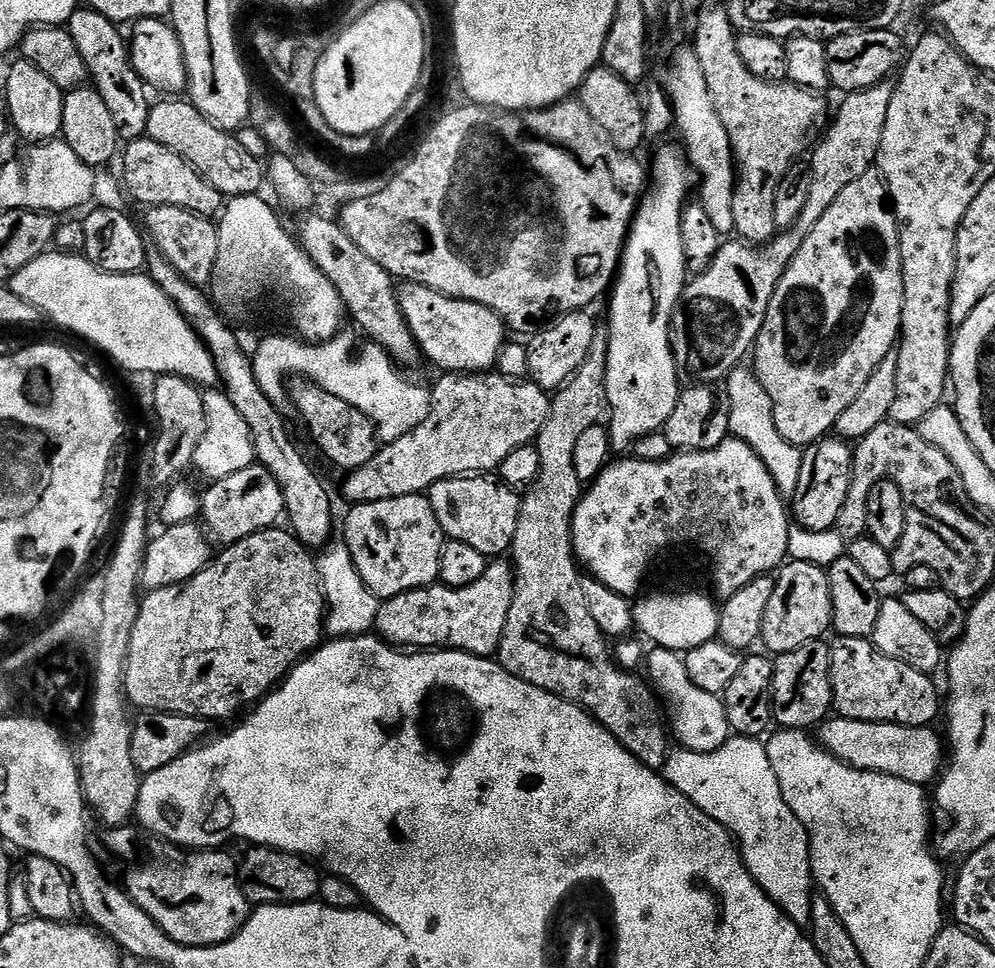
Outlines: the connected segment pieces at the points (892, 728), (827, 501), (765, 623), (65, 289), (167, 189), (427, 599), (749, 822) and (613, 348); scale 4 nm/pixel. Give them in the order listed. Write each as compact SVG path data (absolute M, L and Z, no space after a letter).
M836 716L819 725L818 740L830 755L852 768L928 786L941 775L942 765L946 760L946 748L942 743L941 733L939 736L934 729L932 726L915 728L890 722L862 722Z
M829 434L803 449L798 486L790 498L790 516L799 527L811 532L830 532L835 529L838 513L846 503L846 494L850 494L853 451L853 445L849 441L842 440L835 434Z
M792 560L785 563L779 569L776 576L774 594L770 597L770 603L766 610L766 618L762 618L762 634L760 639L763 647L768 647L769 650L767 649L767 651L772 654L798 650L798 646L802 646L806 642L827 637L826 634L830 632L831 628L832 598L830 596L830 582L828 581L827 571L821 565L811 564L810 562Z
M49 250L34 258L34 262L26 262L26 266L22 266L22 270L12 276L10 287L14 294L18 294L18 298L34 306L37 313L44 315L45 312L58 327L68 332L77 332L82 339L97 344L128 372L154 372L157 377L181 376L204 390L217 387L220 376L211 352L191 320L180 312L174 301L147 274L115 276L95 268L83 255Z
M147 134L140 136L137 140L127 141L122 148L122 160L123 156L124 188L138 203L144 204L143 206L148 208L154 206L178 206L199 216L212 218L223 209L226 203L226 198L222 193L214 190L214 186L210 186L210 182L206 182L206 178L202 178L202 174L198 174L198 170L194 170L194 166L190 166L190 162L186 162L186 158L174 154L174 150L162 146L162 142L154 142Z
M496 558L489 563L486 574L482 574L478 582L470 582L470 586L446 588L437 582L430 588L415 588L412 592L403 592L383 601L378 610L374 632L390 646L400 650L451 650L492 658L499 653L515 589L515 567L507 559Z
M733 735L720 749L710 753L677 751L669 751L668 760L662 769L664 779L668 783L674 784L687 800L692 800L694 806L705 809L710 818L714 818L728 831L741 858L744 859L746 870L752 875L757 886L799 928L807 929L812 919L811 910L814 897L808 835L802 822L798 822L794 810L790 810L786 798L782 798L782 786L778 786L778 778L774 775L774 766L770 766L767 747L759 739L751 736Z
M683 147L657 152L652 168L650 164L650 187L643 193L636 214L632 217L632 227L628 229L628 238L624 242L618 275L610 289L612 301L608 304L608 357L604 385L608 395L607 411L610 413L606 427L612 437L613 453L616 454L627 453L637 440L661 431L670 414L674 414L674 406L682 391L681 373L672 353L671 330L672 315L680 306L690 276L686 254L682 250L682 214L685 204L690 200L688 172L690 176L690 165Z

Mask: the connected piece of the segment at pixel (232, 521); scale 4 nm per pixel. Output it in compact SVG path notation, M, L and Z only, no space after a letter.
M257 462L229 477L212 480L208 485L209 488L202 492L200 512L202 520L204 516L203 523L207 531L216 540L220 539L221 545L236 544L250 538L250 534L275 528L285 515L283 491L279 488L279 483L270 470Z

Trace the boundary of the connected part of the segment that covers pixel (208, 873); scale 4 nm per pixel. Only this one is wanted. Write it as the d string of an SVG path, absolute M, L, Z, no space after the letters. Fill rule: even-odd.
M109 827L104 833L104 844L120 860L128 863L128 873L122 879L122 887L128 897L137 904L167 936L188 948L209 948L211 944L225 944L239 932L250 915L250 905L238 879L238 864L224 850L185 850L159 838L149 839L135 827Z

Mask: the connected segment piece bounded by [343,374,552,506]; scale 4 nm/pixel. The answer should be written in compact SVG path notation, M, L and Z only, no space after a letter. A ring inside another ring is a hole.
M444 374L439 378L436 388L431 389L432 409L428 417L402 438L387 441L366 466L358 466L358 470L343 477L344 496L349 505L419 496L427 493L434 482L451 476L495 473L518 446L535 441L550 414L552 401L549 393L531 382L508 380L499 374Z

